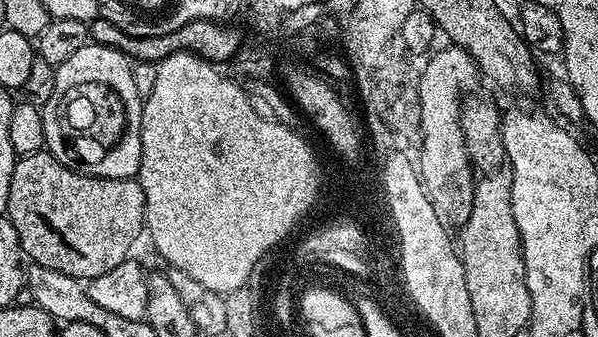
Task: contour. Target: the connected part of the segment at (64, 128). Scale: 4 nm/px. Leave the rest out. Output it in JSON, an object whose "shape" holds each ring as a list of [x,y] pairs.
{"shape":[[[88,44],[84,48],[80,48],[80,52],[76,52],[76,56],[68,56],[68,60],[64,60],[57,66],[56,88],[52,91],[50,99],[46,101],[46,105],[42,107],[42,119],[44,120],[44,136],[46,137],[45,149],[53,158],[60,160],[60,164],[97,178],[134,178],[137,175],[142,155],[140,128],[142,127],[142,103],[144,100],[140,96],[140,92],[136,92],[136,84],[132,81],[132,72],[130,71],[131,65],[130,58],[111,46]]]}

